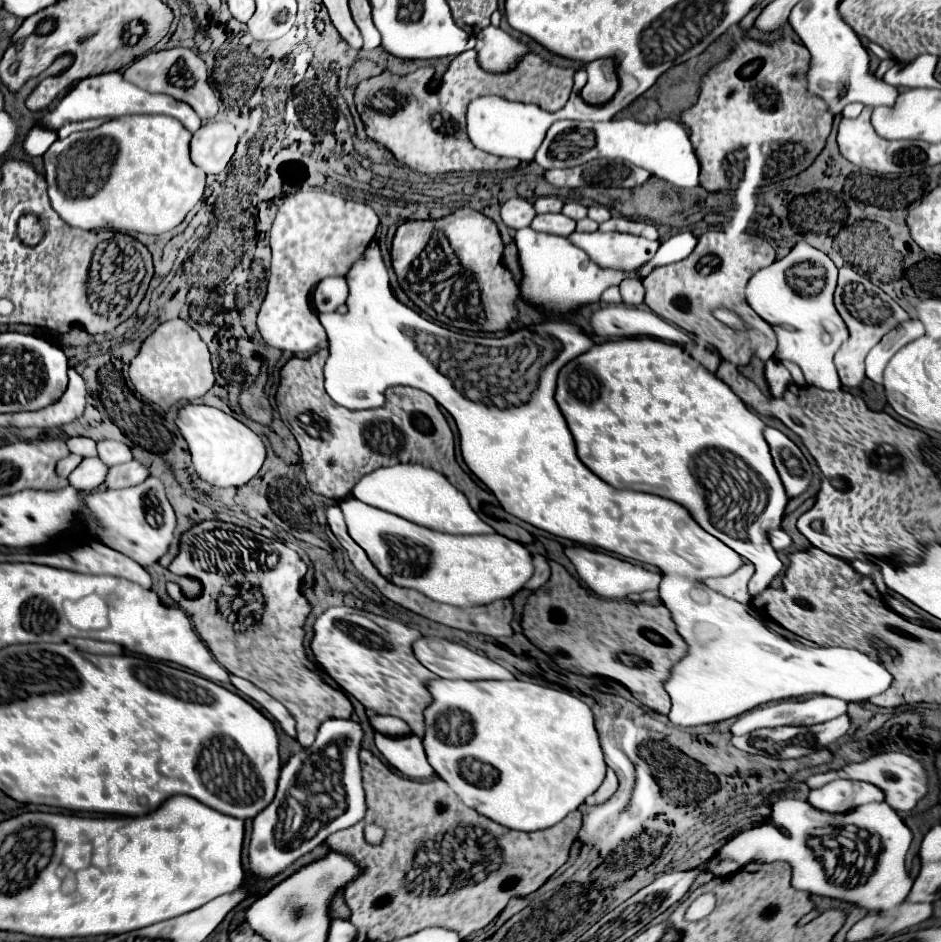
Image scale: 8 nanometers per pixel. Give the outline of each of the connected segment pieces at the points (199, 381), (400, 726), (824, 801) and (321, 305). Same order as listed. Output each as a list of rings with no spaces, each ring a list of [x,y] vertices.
[[[175,318],[159,324],[155,332],[143,340],[139,354],[129,364],[129,380],[139,398],[161,410],[169,410],[179,400],[201,398],[213,386],[215,376],[205,342],[183,320]]]
[[[373,716],[373,718],[369,718],[369,726],[375,732],[385,734],[385,736],[393,736],[393,738],[401,738],[401,736],[411,734],[411,728],[403,720],[393,718],[393,716]]]
[[[835,780],[831,784],[825,784],[819,790],[811,790],[807,796],[807,802],[813,808],[831,814],[849,812],[861,804],[877,802],[877,800],[883,800],[879,788],[855,780]]]
[[[343,276],[325,278],[317,284],[317,288],[313,292],[313,306],[319,314],[335,312],[341,304],[347,302],[347,296],[349,296],[349,288],[347,288],[347,280]]]

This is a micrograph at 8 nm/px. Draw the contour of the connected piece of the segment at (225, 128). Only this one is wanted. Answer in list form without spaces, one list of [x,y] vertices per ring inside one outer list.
[[[209,122],[201,126],[191,140],[191,162],[205,174],[219,174],[231,160],[239,134],[227,122]]]

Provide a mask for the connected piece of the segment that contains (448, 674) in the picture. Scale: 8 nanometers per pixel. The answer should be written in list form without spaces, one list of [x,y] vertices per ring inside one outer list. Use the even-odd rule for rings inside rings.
[[[435,636],[419,638],[413,644],[413,654],[427,670],[431,670],[433,674],[437,674],[441,678],[461,678],[461,680],[511,680],[511,678],[515,678],[509,670],[495,664],[487,656],[481,656],[481,654],[477,654],[465,646],[453,644],[445,638],[441,638],[439,642],[435,642]]]

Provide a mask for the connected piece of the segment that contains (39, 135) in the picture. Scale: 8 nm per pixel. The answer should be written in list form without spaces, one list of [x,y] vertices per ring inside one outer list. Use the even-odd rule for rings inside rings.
[[[33,126],[29,130],[29,134],[25,136],[25,152],[29,156],[43,156],[47,152],[47,148],[51,146],[51,142],[57,140],[57,134],[51,130],[45,130],[41,126]]]

